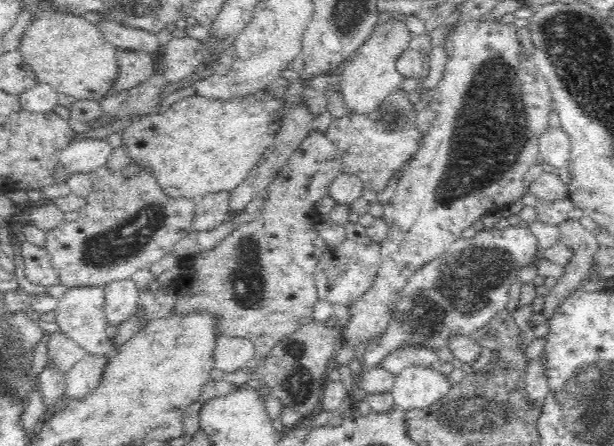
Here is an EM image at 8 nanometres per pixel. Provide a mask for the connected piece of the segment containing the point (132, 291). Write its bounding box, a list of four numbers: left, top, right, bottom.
[104,279,138,326]

